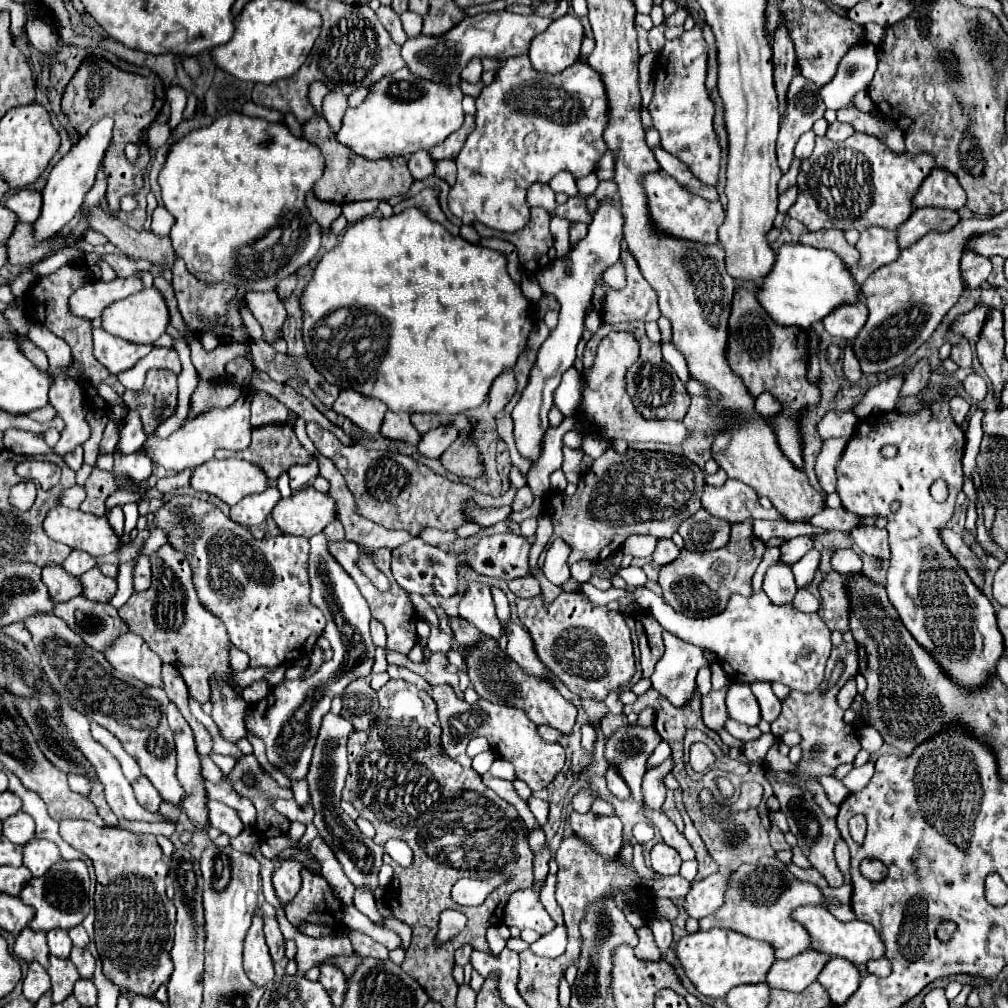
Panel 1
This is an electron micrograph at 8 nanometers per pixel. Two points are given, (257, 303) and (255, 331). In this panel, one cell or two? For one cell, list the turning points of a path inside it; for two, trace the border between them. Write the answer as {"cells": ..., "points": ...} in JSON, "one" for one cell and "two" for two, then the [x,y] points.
{"cells":"two","points":[[246,305],[254,314],[256,319],[259,321],[259,324],[263,325],[265,340]]}

